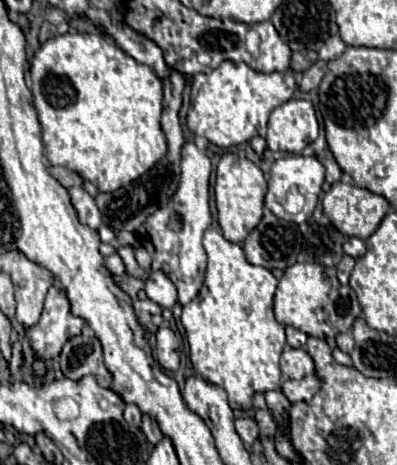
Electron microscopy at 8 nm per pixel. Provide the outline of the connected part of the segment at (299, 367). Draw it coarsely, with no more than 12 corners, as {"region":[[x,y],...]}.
{"region":[[285,346],[281,372],[301,380],[315,372],[311,356],[303,348]]}

